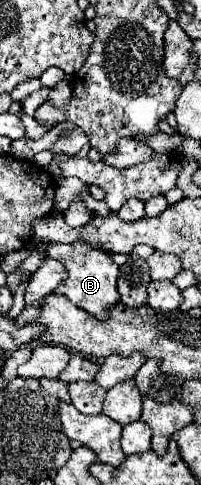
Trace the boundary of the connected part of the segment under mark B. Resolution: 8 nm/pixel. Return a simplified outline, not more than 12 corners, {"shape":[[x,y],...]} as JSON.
{"shape":[[51,243],[69,277],[55,289],[99,319],[119,301],[107,251]]}

